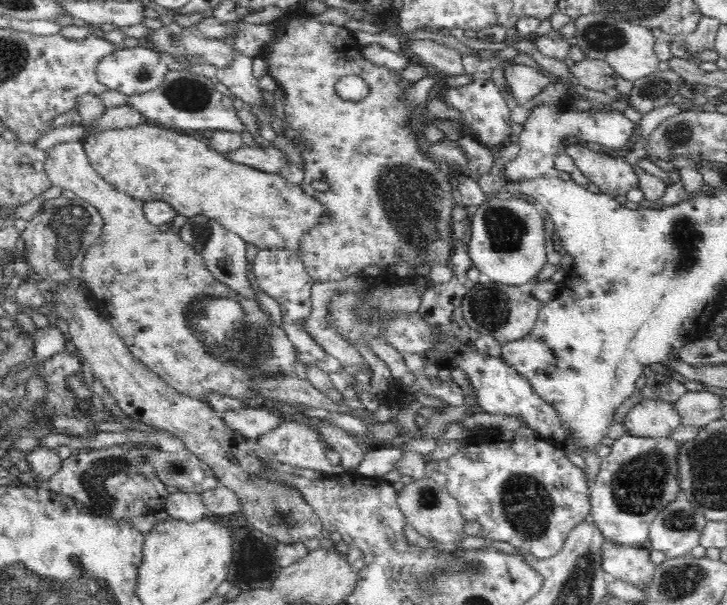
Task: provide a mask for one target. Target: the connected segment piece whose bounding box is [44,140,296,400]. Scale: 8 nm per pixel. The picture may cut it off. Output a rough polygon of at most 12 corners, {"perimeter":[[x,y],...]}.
{"perimeter":[[90,165],[53,186],[105,221],[82,280],[130,352],[180,394],[254,398],[294,372],[270,314]]}

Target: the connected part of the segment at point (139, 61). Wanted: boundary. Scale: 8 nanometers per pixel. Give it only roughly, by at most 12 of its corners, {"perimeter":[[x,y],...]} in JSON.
{"perimeter":[[141,43],[116,46],[95,73],[130,96],[162,84],[167,65]]}

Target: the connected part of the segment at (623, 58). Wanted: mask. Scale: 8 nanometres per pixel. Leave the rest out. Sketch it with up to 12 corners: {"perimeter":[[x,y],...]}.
{"perimeter":[[596,13],[573,21],[586,59],[640,80],[659,70],[650,28]]}

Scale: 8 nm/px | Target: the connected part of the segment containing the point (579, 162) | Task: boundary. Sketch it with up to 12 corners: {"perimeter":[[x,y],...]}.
{"perimeter":[[580,144],[564,150],[590,183],[615,198],[639,188],[625,157]]}

